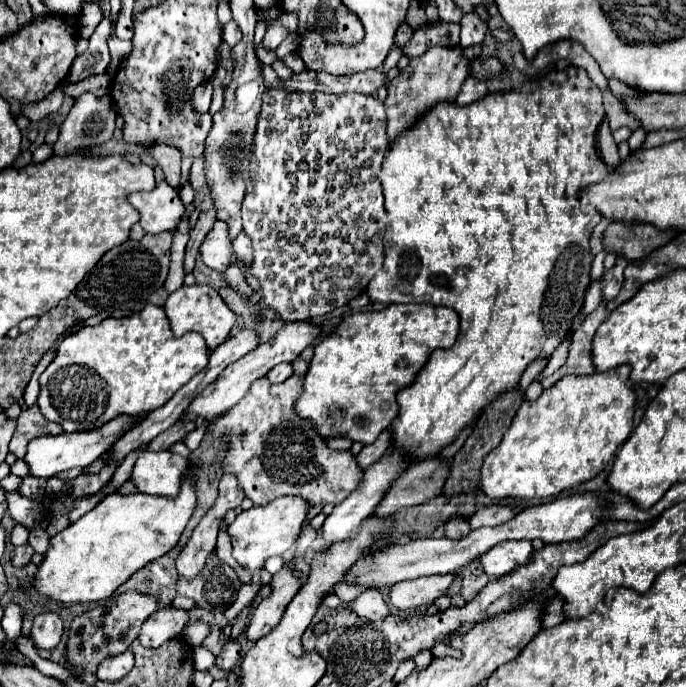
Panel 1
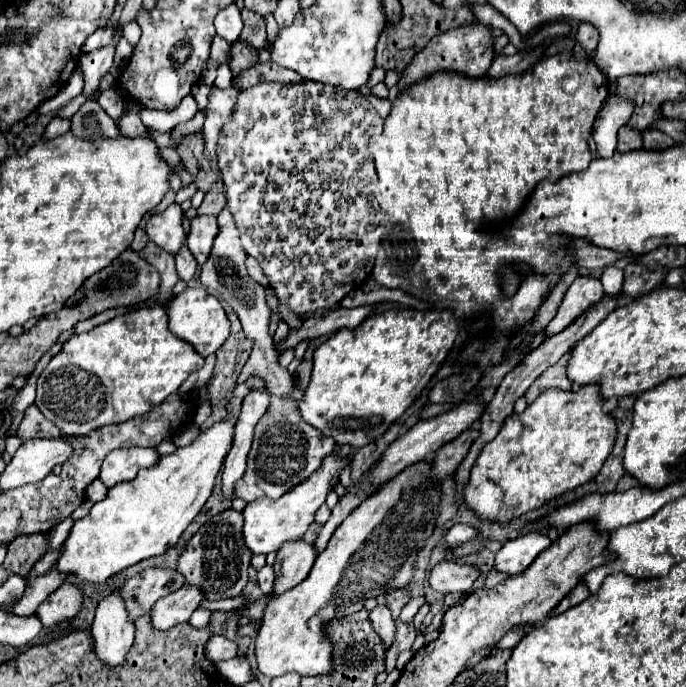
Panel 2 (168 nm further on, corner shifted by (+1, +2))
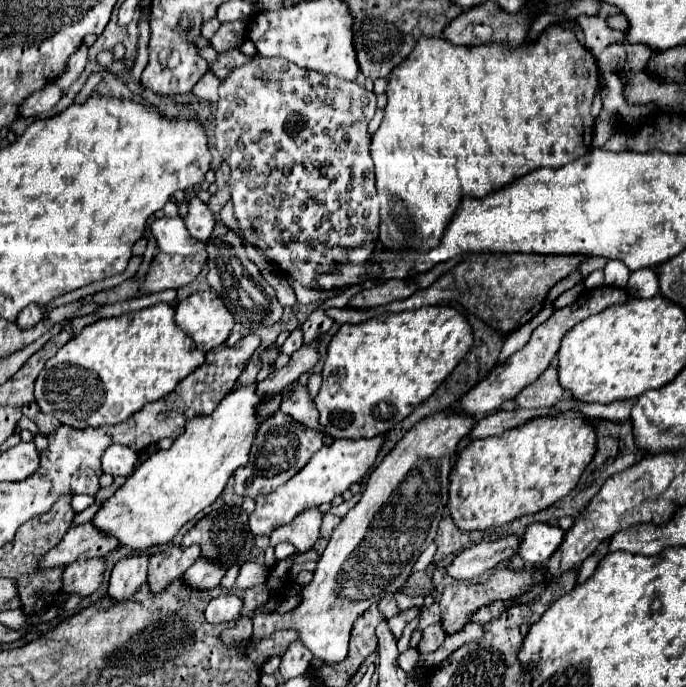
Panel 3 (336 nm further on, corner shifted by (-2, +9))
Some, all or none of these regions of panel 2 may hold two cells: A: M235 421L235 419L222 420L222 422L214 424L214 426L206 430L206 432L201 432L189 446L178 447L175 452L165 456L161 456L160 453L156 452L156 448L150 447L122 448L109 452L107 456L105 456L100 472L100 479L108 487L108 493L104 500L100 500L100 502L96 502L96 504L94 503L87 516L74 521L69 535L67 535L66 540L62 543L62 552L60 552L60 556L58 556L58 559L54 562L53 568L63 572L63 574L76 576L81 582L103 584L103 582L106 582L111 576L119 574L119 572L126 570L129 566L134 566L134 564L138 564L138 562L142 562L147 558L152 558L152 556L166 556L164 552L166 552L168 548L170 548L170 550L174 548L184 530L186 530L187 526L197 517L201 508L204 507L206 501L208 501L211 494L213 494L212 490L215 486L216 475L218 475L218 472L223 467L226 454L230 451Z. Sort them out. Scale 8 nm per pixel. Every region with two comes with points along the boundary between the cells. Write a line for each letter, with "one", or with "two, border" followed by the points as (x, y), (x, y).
A: two, border (161, 456), (155, 464), (149, 468), (143, 468), (131, 480), (115, 483), (108, 488)

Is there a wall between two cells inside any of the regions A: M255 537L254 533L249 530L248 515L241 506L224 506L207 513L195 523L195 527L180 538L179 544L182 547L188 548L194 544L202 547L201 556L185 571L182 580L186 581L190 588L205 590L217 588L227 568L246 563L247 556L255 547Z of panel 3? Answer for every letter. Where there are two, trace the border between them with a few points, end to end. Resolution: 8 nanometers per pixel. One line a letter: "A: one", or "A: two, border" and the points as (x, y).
A: two, border (201, 556), (213, 559), (226, 568)

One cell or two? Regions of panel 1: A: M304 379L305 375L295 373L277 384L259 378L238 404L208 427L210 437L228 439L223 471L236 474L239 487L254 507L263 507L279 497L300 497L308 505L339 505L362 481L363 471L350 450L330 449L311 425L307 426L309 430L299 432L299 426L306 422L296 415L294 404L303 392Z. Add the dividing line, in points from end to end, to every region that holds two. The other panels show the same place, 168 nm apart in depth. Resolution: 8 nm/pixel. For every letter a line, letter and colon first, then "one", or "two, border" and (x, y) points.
A: one

